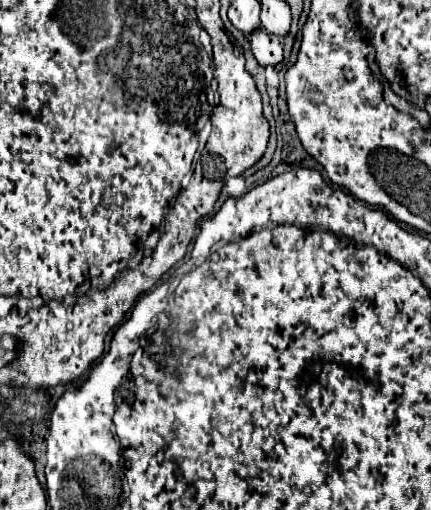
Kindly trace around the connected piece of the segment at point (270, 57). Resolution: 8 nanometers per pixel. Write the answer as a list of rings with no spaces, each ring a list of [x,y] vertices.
[[[260,30],[250,36],[250,44],[260,66],[278,66],[282,62],[282,44],[276,36]]]

